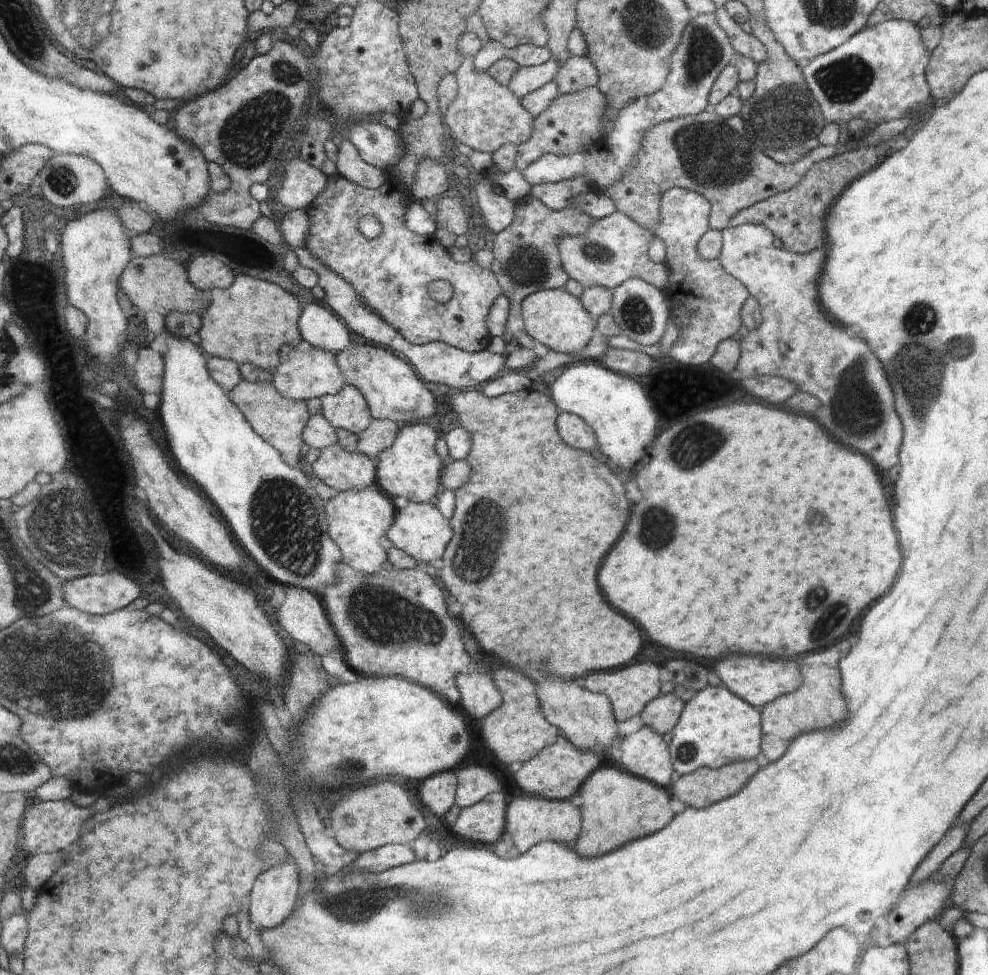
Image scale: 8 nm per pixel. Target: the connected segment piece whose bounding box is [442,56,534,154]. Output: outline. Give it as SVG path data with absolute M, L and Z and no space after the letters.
M466 57L462 66L455 71L458 95L443 114L443 123L451 140L458 140L473 150L493 154L503 144L523 144L530 139L533 132L533 117L523 108L523 104L512 95L507 87L501 86L486 72L478 72L474 67L474 57Z

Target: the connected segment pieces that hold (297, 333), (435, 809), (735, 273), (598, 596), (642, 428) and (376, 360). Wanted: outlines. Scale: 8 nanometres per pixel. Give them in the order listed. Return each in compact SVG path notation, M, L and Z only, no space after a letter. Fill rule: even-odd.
M237 274L237 282L228 289L214 289L213 301L206 311L204 327L199 333L202 338L200 346L205 354L224 359L233 359L238 363L252 363L271 373L281 365L282 346L299 346L304 341L301 334L298 316L300 316L300 302L296 295L264 279L255 278L248 274Z
M453 771L429 777L420 787L421 801L433 815L444 821L446 812L457 802L458 784L459 776Z
M753 223L728 227L726 230L722 230L721 238L722 249L718 259L721 266L724 267L726 272L732 275L733 278L736 278L740 283L744 284L744 286L748 288L749 294L758 300L763 319L758 328L754 328L752 331L743 331L744 337L739 342L741 356L736 373L744 379L750 379L753 378L753 376L758 377L761 375L775 375L790 379L797 384L801 392L807 392L820 400L822 407L818 409L816 416L818 416L818 420L820 420L836 438L844 440L848 446L854 446L854 448L862 450L864 454L870 454L870 456L874 458L874 464L876 464L880 470L888 470L888 468L896 466L896 464L898 464L898 450L900 450L900 442L902 442L902 424L900 424L900 418L898 418L898 414L896 414L896 410L894 410L892 390L890 390L891 385L889 384L888 375L884 372L884 366L878 362L877 356L870 351L869 346L866 346L864 339L858 338L852 331L846 330L846 328L839 323L835 322L835 324L832 324L832 320L828 322L828 320L826 320L828 316L824 316L824 314L820 312L820 304L818 304L818 302L820 302L818 276L820 276L820 272L822 272L822 268L825 266L826 250L824 248L817 249L804 255L790 253L789 251L781 249L772 231L763 225Z
M530 387L496 398L486 398L486 394L483 394L482 390L461 390L450 398L448 405L452 406L454 414L458 416L458 422L472 434L472 449L466 460L471 464L473 472L470 482L455 491L455 510L448 520L452 524L455 534L453 541L447 547L443 559L444 567L440 570L440 579L446 586L447 593L452 594L464 606L459 618L467 626L469 634L480 643L482 655L499 656L505 665L516 666L523 672L526 672L526 667L531 667L543 670L546 674L556 674L558 677L564 678L580 676L582 672L612 672L626 667L626 664L632 662L634 656L642 648L642 632L638 638L638 626L634 626L628 618L624 618L620 612L616 612L604 600L600 586L598 586L598 570L602 566L602 558L610 552L610 548L614 546L614 542L620 538L620 534L624 532L624 528L628 524L630 506L628 506L626 490L606 464L596 460L595 456L590 456L590 453L575 450L568 446L568 443L562 442L561 434L557 430L558 410L556 410L554 402L548 396L544 396L544 390L540 391L541 387Z
M583 360L567 365L548 389L559 410L578 416L593 430L603 457L622 468L632 468L656 436L656 416L640 384L632 378L609 370L596 360Z
M372 344L350 345L346 351L336 354L338 364L345 376L345 383L353 385L365 396L372 418L391 421L400 426L416 425L422 418L430 418L436 412L436 398L426 390L416 372L398 356L386 348Z

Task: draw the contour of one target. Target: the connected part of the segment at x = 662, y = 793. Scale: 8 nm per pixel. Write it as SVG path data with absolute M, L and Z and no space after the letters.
M602 766L594 773L578 796L583 811L583 826L580 837L572 846L576 846L578 854L586 856L606 854L634 838L654 834L675 818L666 788L612 766Z

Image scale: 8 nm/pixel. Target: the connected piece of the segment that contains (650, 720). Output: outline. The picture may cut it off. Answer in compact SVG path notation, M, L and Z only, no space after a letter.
M676 694L659 695L642 712L644 725L652 727L659 734L672 732L681 719L685 704Z

